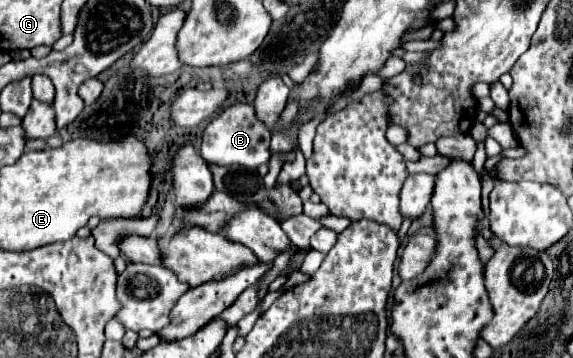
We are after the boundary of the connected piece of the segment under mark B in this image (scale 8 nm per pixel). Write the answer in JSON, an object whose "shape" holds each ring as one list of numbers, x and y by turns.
{"shape":[[235,101,233,105,221,109,205,127,201,141,201,155,207,163,215,165,241,165,249,169,257,169,259,165,269,161,269,141,271,131,257,121,255,109,249,103]]}

